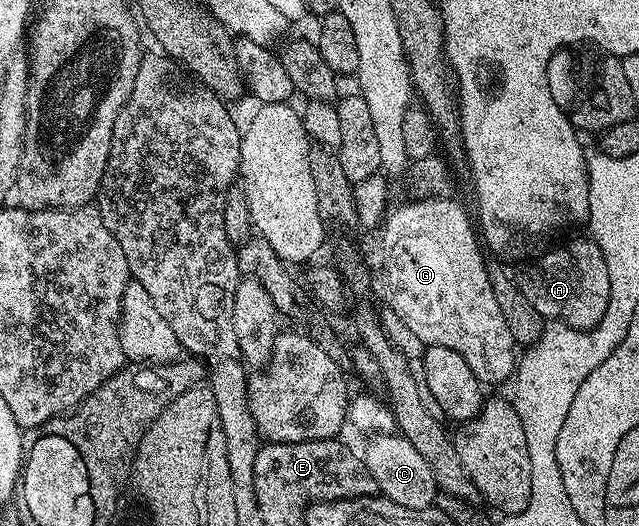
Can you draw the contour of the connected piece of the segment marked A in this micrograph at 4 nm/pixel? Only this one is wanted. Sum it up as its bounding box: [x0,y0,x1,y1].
[516,236,608,331]

